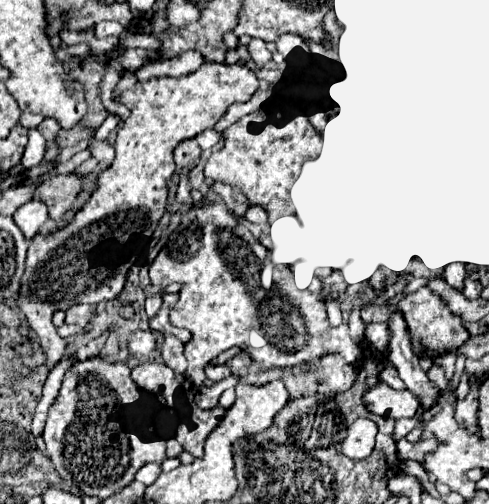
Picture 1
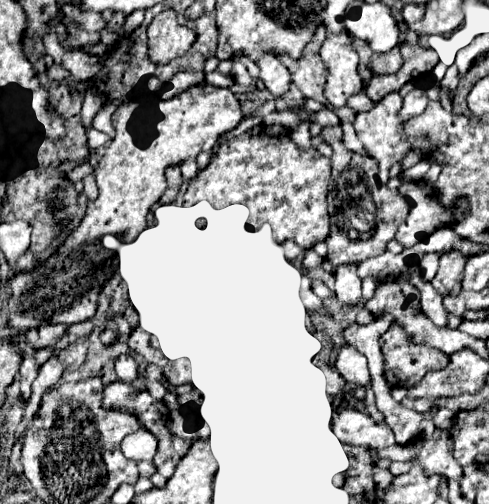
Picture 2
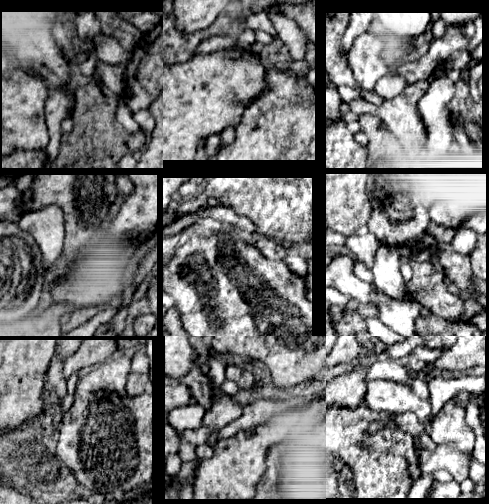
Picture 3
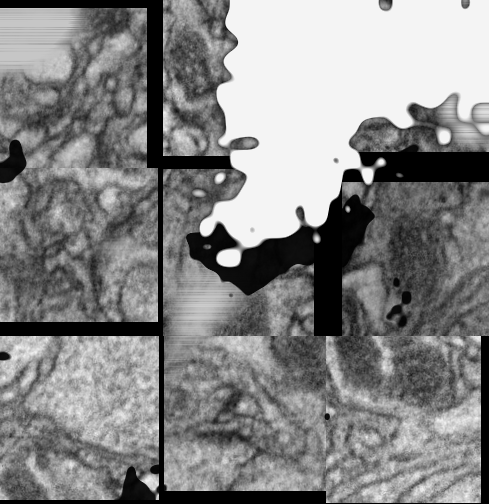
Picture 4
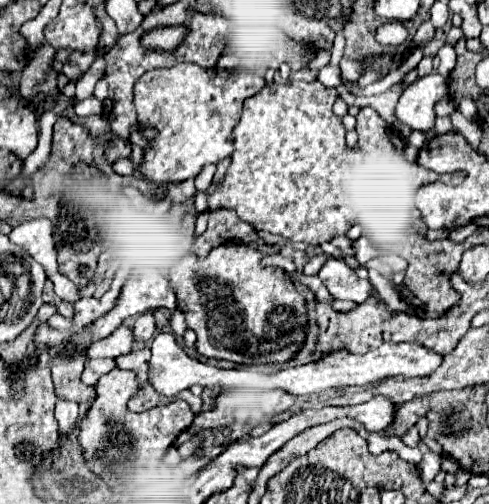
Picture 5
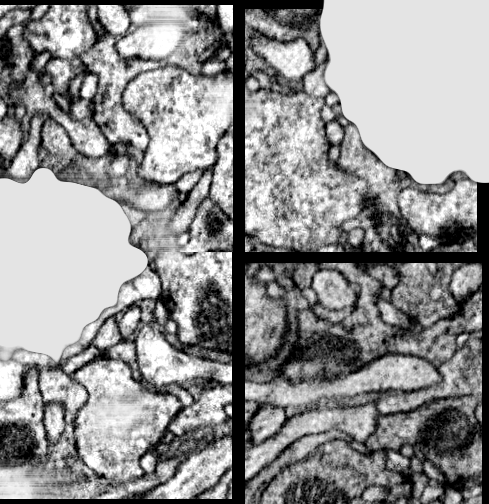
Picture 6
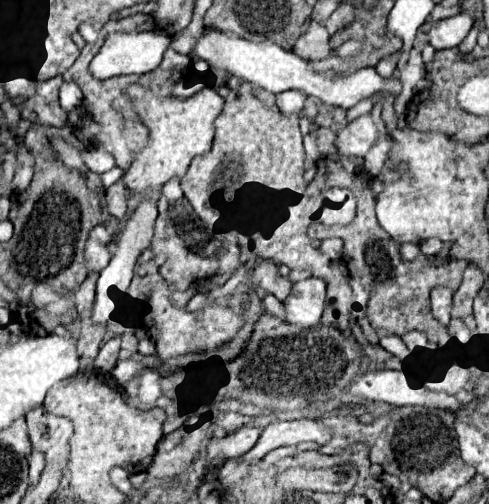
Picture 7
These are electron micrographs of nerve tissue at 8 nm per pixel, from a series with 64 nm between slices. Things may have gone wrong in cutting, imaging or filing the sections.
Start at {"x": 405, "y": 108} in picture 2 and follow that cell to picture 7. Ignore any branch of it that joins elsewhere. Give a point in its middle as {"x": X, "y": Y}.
{"x": 360, "y": 134}

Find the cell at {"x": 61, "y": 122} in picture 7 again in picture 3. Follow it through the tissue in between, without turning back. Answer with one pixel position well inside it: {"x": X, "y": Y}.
{"x": 108, "y": 51}

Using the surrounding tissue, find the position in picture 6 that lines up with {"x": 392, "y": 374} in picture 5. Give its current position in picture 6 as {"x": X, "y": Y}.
{"x": 385, "y": 384}

